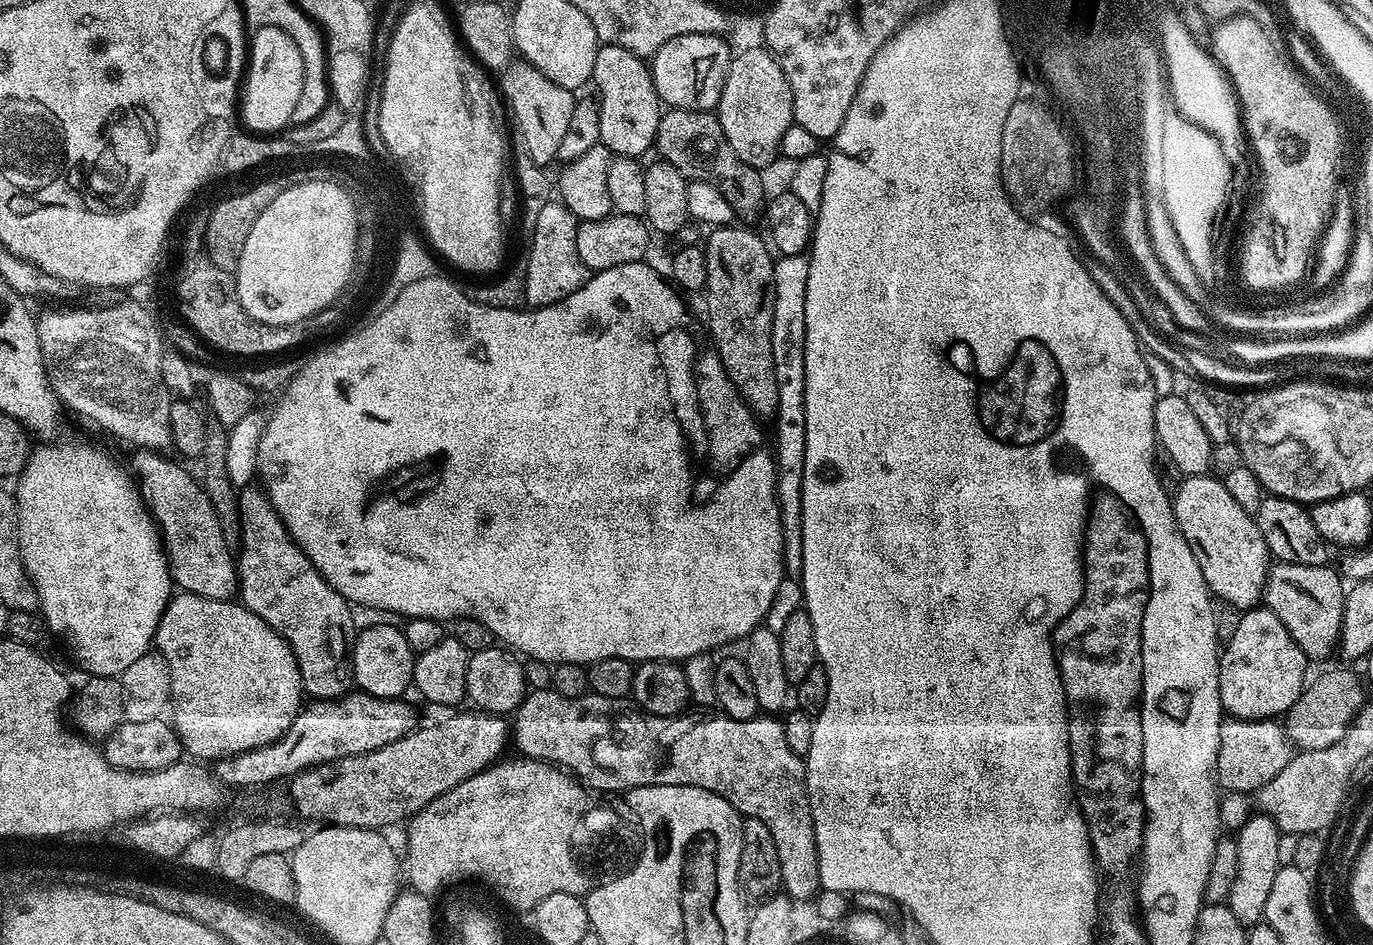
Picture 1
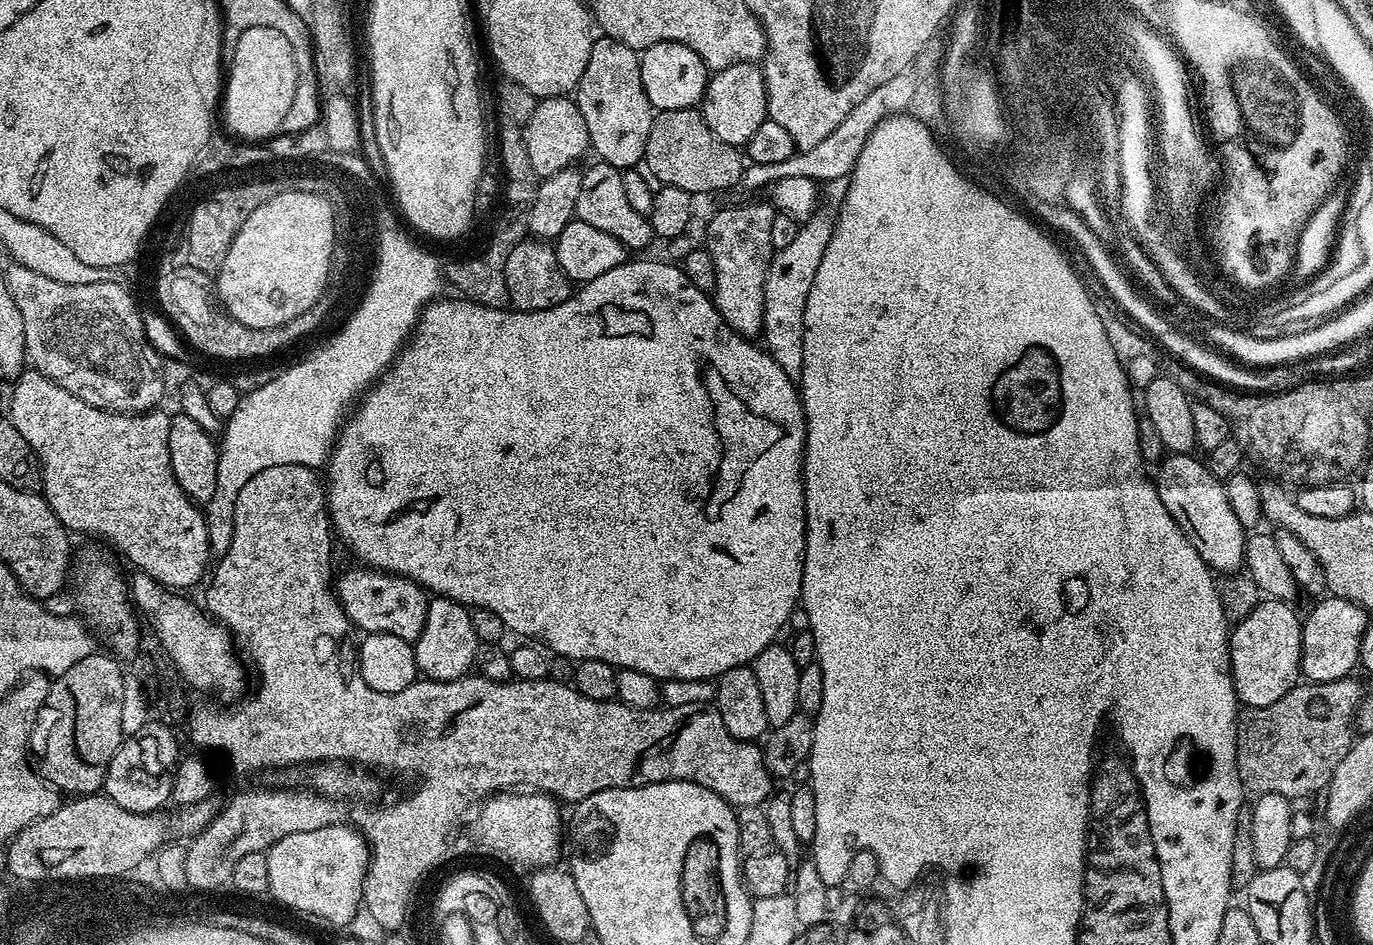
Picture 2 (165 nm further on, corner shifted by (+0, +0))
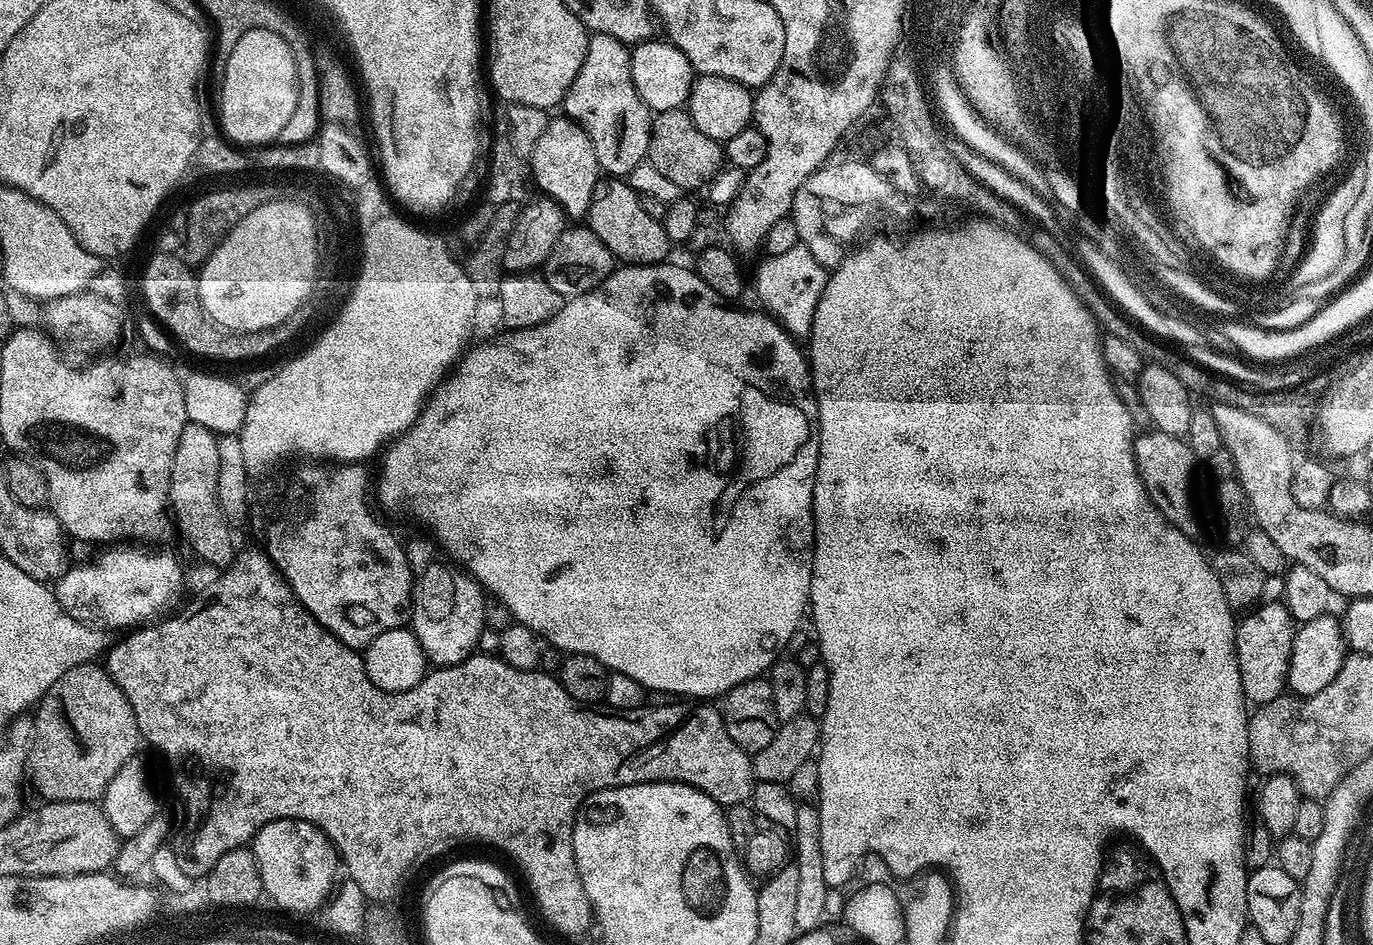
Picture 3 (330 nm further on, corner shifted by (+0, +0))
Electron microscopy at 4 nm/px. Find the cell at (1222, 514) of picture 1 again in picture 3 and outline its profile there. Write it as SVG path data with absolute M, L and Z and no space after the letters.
M1147 431L1141 436L1139 433L1132 441L1138 474L1160 513L1183 532L1195 533L1196 512L1192 509L1192 467L1197 467L1198 461L1192 455L1187 439L1171 436L1165 432Z

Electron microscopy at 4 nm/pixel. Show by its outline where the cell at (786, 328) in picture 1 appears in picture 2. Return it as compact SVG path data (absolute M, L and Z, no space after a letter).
M847 179L828 180L822 184L822 204L832 208L832 212L823 206L817 207L812 215L797 227L796 237L790 246L775 249L766 274L764 287L764 327L762 344L772 355L774 362L788 376L799 378L804 365L804 319L806 318L806 298L810 298L810 286L814 283L814 274L826 254L834 227L833 209L843 201L848 189Z

